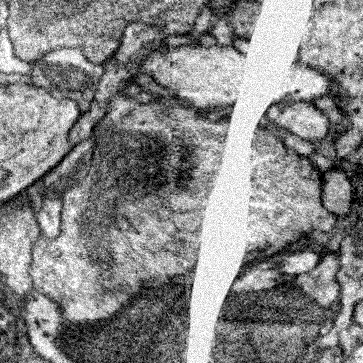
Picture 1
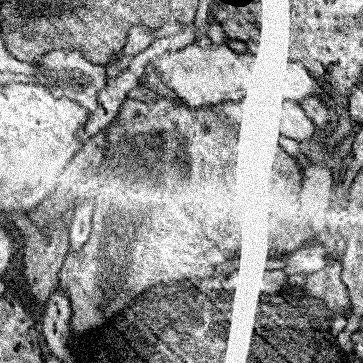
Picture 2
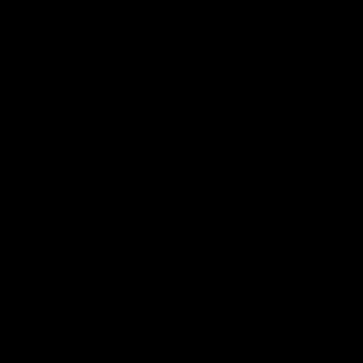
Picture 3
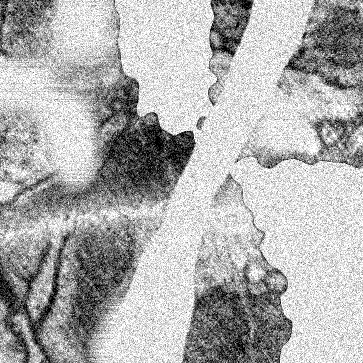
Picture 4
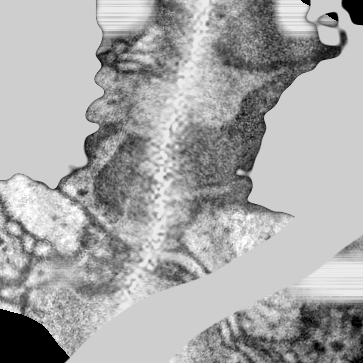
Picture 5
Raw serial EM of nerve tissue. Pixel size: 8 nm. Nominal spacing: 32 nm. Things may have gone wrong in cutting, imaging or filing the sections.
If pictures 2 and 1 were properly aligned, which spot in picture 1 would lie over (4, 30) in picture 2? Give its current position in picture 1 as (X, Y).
(12, 31)

